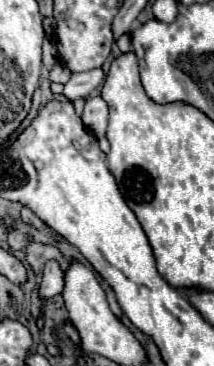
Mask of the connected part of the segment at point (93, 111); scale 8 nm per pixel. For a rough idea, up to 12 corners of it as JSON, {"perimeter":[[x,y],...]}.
{"perimeter":[[100,95],[86,99],[82,121],[94,137],[108,127],[108,105]]}

